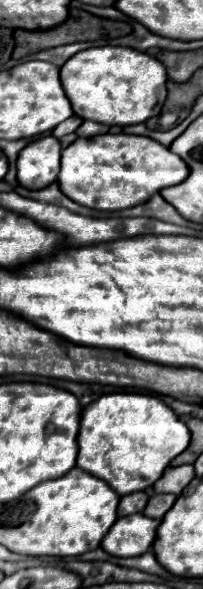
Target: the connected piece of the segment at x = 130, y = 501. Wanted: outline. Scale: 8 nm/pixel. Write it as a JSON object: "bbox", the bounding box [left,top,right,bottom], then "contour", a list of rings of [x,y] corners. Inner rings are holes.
{"bbox":[118,491,148,517],"contour":[[[144,491],[124,495],[124,497],[120,497],[120,509],[118,509],[118,517],[132,515],[132,513],[142,513],[146,503],[148,503],[148,495],[146,495]]]}

